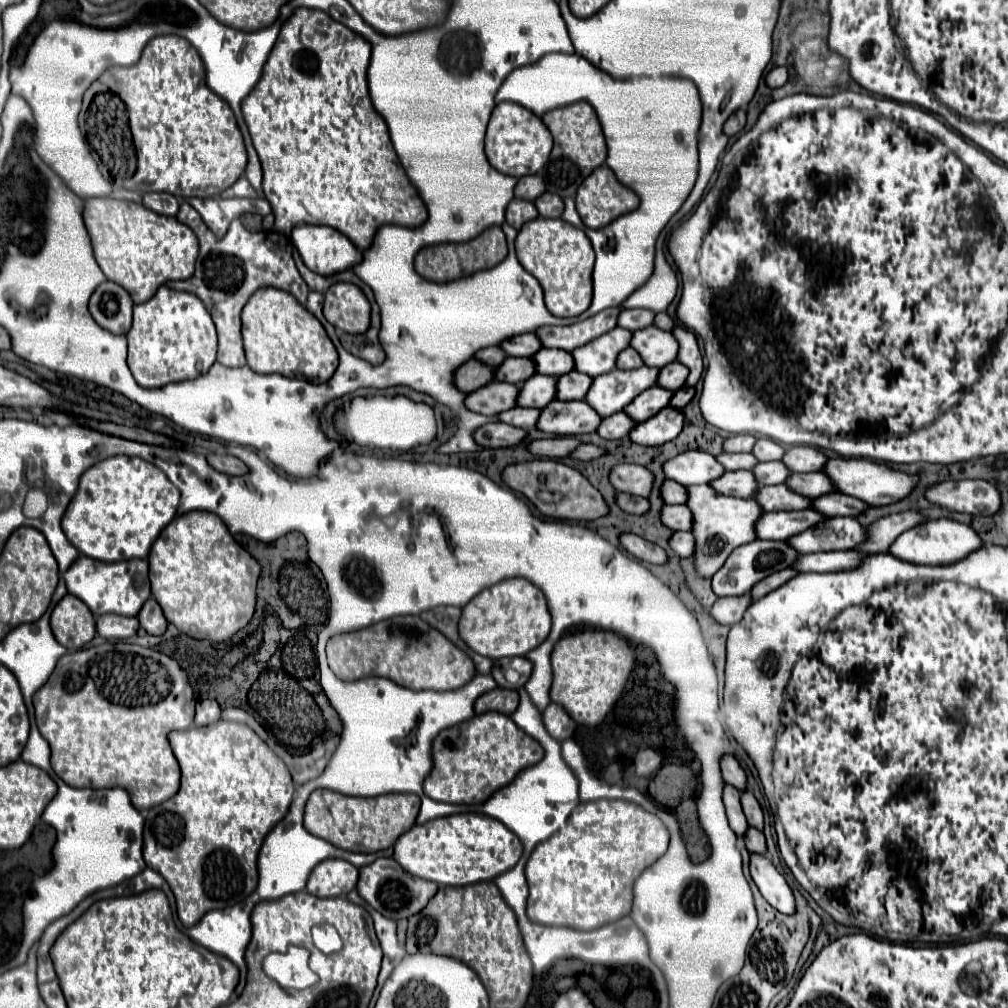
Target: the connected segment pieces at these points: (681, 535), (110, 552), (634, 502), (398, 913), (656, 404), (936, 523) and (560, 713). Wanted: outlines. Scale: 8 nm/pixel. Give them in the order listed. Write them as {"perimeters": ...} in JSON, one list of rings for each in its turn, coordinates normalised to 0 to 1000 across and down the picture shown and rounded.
{"perimeters":[[[[670,527],[670,529],[664,533],[664,543],[666,543],[674,553],[684,553],[686,547],[688,547],[688,535],[686,535],[686,529]]],[[[112,451],[94,459],[80,471],[76,489],[61,515],[61,525],[68,539],[90,555],[144,555],[162,523],[174,513],[176,501],[176,483],[154,461],[140,453]]],[[[612,489],[610,499],[620,509],[628,509],[628,511],[638,511],[644,505],[644,497],[640,493],[630,493],[630,491],[624,491],[624,489]]],[[[374,852],[364,860],[356,862],[356,874],[354,874],[354,884],[356,888],[378,908],[394,914],[394,912],[404,912],[408,908],[412,908],[414,904],[418,904],[424,894],[432,888],[434,878],[410,868],[404,868],[404,864],[400,864],[396,860],[396,856],[392,856],[392,852]]],[[[648,382],[648,384],[644,384],[642,388],[634,390],[634,392],[630,394],[630,398],[626,398],[618,408],[622,408],[622,412],[624,412],[628,418],[632,416],[632,420],[636,420],[636,418],[648,414],[650,410],[654,410],[658,404],[662,404],[666,392],[668,392],[666,388]]],[[[922,515],[916,517],[904,525],[900,525],[898,529],[894,529],[888,539],[884,541],[882,549],[902,557],[902,559],[912,559],[912,561],[941,561],[947,559],[951,555],[955,555],[957,551],[961,551],[963,547],[971,545],[975,541],[975,537],[971,535],[971,531],[957,519],[951,519],[947,515]]],[[[547,697],[539,707],[539,719],[541,723],[547,727],[547,731],[551,731],[553,735],[564,733],[570,725],[570,715],[561,707],[561,703],[557,699]]]]}

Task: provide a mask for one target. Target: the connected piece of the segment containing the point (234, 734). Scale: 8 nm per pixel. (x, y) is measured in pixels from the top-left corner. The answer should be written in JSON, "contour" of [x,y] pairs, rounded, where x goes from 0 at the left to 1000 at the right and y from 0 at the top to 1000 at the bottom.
{"contour":[[[217,713],[205,721],[189,721],[184,725],[170,725],[168,727],[168,739],[172,743],[172,749],[180,761],[180,781],[176,785],[176,789],[172,789],[168,795],[150,801],[144,807],[144,822],[142,822],[142,852],[146,856],[146,860],[150,860],[152,864],[160,866],[164,870],[164,874],[168,876],[174,894],[176,894],[176,908],[180,912],[180,916],[184,920],[193,918],[205,904],[209,902],[221,902],[221,900],[229,900],[235,898],[239,894],[245,892],[245,888],[249,884],[253,884],[255,880],[255,846],[259,842],[259,836],[263,832],[263,828],[273,820],[273,816],[277,816],[281,813],[281,809],[285,807],[285,801],[289,799],[293,781],[289,775],[289,769],[283,761],[283,757],[265,741],[265,737],[261,737],[261,733],[257,733],[257,729],[253,729],[253,725],[241,717],[233,717],[233,715],[223,715]]]}

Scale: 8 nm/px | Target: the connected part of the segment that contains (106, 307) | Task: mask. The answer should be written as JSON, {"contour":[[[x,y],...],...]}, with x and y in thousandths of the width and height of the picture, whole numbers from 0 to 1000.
{"contour":[[[102,279],[94,287],[88,299],[88,309],[92,316],[110,330],[126,330],[130,326],[132,299],[128,291],[112,279]]]}

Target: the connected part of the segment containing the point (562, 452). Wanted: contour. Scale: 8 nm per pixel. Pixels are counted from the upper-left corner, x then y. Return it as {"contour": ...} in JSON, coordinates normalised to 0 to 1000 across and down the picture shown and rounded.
{"contour":[[[547,434],[547,436],[531,436],[531,438],[525,438],[523,447],[527,451],[531,451],[531,453],[553,455],[553,453],[564,451],[572,441],[574,441],[574,438],[572,436],[566,436],[566,434]]]}

